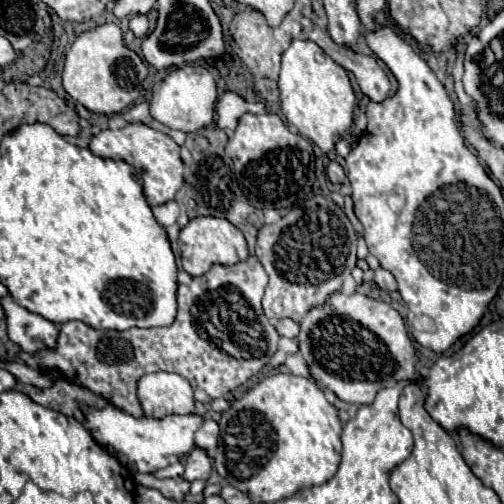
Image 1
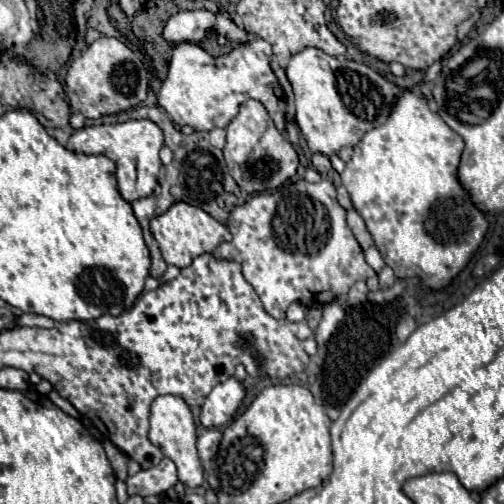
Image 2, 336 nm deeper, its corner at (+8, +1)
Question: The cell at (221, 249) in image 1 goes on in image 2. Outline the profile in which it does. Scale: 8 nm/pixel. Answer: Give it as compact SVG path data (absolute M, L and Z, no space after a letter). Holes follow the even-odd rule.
M176 202L164 214L154 216L150 220L150 232L152 232L154 240L158 242L160 252L164 256L166 264L174 264L178 268L190 266L196 256L202 256L206 252L212 252L220 242L232 240L228 228L222 222L214 220L202 208L192 206L192 204L186 204L186 202Z

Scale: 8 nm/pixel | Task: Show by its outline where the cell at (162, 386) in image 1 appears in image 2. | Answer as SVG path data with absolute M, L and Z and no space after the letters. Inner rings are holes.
M158 396L150 412L150 442L158 446L178 468L178 480L188 488L198 488L204 482L204 470L196 452L196 422L188 404L178 396Z

